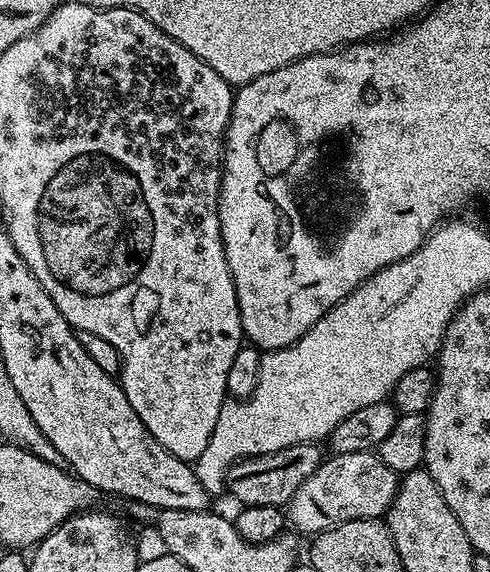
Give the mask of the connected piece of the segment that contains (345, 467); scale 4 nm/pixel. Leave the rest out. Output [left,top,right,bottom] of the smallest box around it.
[287,452,399,535]

